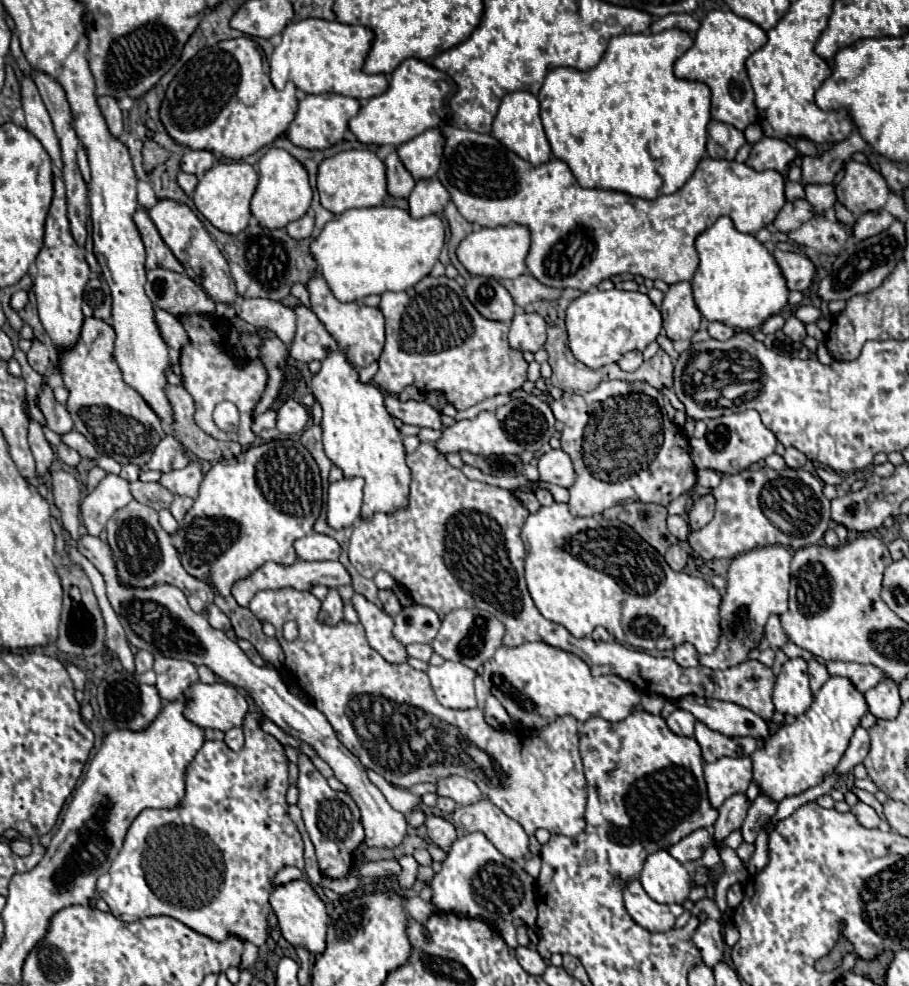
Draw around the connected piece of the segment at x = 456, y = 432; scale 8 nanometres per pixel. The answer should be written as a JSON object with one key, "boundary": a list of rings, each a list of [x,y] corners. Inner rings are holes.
{"boundary":[[[527,395],[525,399],[511,399],[507,405],[495,411],[481,411],[475,419],[455,421],[451,427],[445,427],[441,437],[435,443],[435,449],[443,455],[449,453],[477,453],[477,455],[521,455],[523,451],[539,451],[555,433],[555,417],[551,407],[535,397]]]}

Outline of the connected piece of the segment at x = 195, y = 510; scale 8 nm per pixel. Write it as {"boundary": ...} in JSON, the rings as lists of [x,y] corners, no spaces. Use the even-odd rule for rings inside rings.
{"boundary":[[[275,439],[247,449],[237,458],[213,463],[213,467],[203,477],[193,507],[187,511],[179,531],[173,535],[173,545],[181,553],[181,563],[189,575],[209,575],[219,593],[229,595],[233,581],[251,575],[267,561],[285,565],[295,563],[297,555],[293,551],[293,541],[313,531],[313,523],[321,513],[321,505],[321,477],[311,453],[299,441]]]}

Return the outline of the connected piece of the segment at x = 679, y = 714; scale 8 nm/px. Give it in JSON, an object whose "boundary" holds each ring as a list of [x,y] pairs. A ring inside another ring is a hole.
{"boundary":[[[677,709],[677,711],[673,711],[665,721],[667,721],[669,729],[671,729],[675,735],[681,735],[681,737],[693,737],[693,725],[695,725],[697,719],[695,719],[689,711]]]}

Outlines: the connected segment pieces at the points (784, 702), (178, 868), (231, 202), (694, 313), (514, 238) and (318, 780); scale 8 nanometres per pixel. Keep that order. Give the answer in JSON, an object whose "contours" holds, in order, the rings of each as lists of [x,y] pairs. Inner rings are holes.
{"contours":[[[[789,659],[775,681],[773,705],[783,715],[799,717],[813,703],[813,693],[809,687],[807,661],[805,659]]],[[[261,713],[245,715],[245,745],[239,751],[231,751],[225,741],[203,743],[185,769],[185,797],[175,809],[145,809],[131,823],[123,849],[107,875],[97,881],[99,895],[117,919],[139,921],[151,915],[167,915],[213,941],[225,941],[229,935],[257,947],[267,941],[273,875],[287,865],[303,869],[303,841],[287,811],[273,811],[273,805],[287,809],[287,757],[281,743],[261,729],[261,717]]],[[[243,161],[217,163],[197,183],[195,193],[193,193],[193,203],[195,203],[197,211],[205,219],[209,219],[219,231],[225,231],[229,235],[237,235],[247,227],[247,223],[251,219],[249,201],[251,201],[251,197],[255,193],[257,179],[259,179],[259,175],[249,163],[243,163]]],[[[683,281],[669,287],[661,305],[661,315],[663,327],[671,341],[685,341],[695,335],[701,323],[701,315],[693,303],[691,283]]],[[[505,225],[469,233],[457,247],[457,259],[471,275],[493,277],[493,279],[515,279],[527,273],[525,267],[527,251],[529,251],[529,231],[521,225]]],[[[299,755],[297,765],[299,765],[299,779],[297,779],[299,801],[297,801],[297,807],[303,813],[307,833],[315,845],[321,875],[329,877],[329,879],[343,879],[353,867],[355,849],[365,839],[361,817],[359,817],[359,807],[349,797],[349,793],[333,791],[329,787],[327,779],[315,769],[315,765],[311,763],[311,759],[307,755]]]]}

